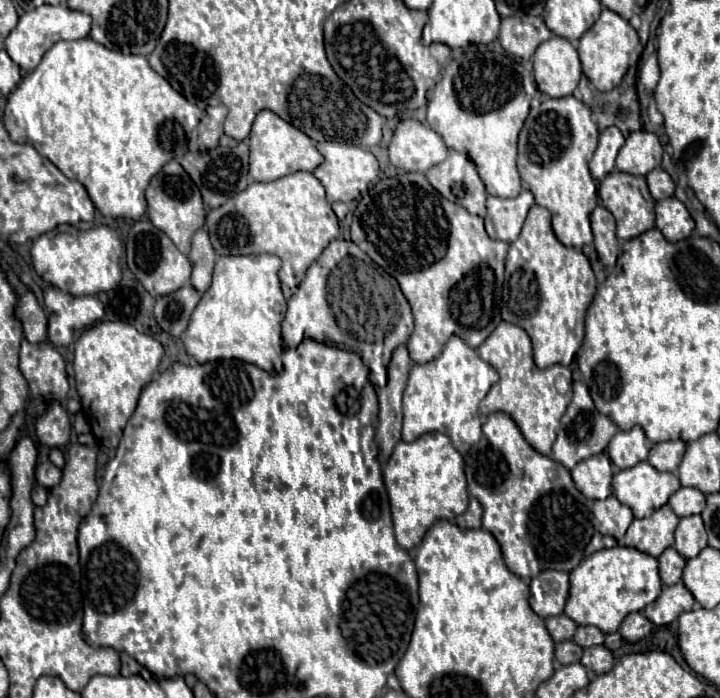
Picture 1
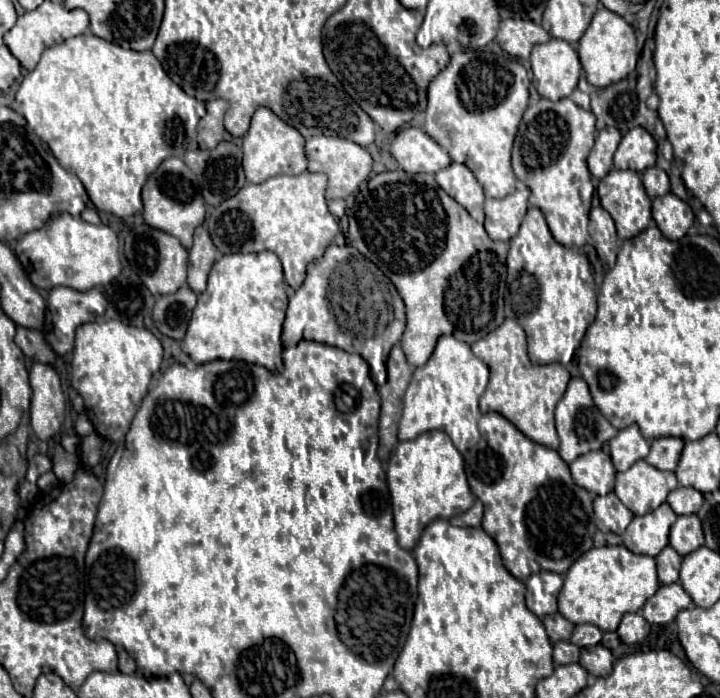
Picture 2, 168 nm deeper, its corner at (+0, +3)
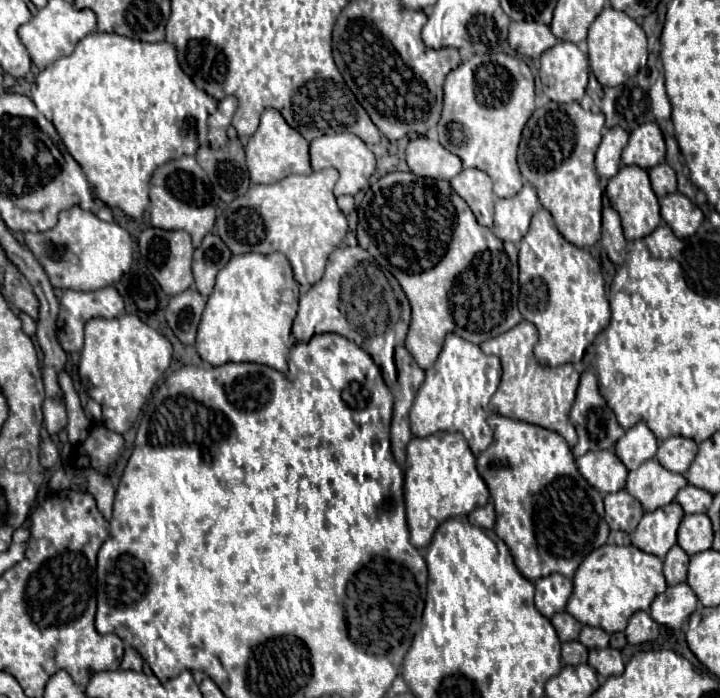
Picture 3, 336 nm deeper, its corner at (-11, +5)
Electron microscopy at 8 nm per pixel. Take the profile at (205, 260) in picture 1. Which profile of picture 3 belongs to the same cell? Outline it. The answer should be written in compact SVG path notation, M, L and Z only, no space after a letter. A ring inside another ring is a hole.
M207 234L201 242L201 246L195 250L193 256L193 276L195 286L203 298L207 298L213 292L215 276L217 272L231 260L229 248L219 240L217 234Z

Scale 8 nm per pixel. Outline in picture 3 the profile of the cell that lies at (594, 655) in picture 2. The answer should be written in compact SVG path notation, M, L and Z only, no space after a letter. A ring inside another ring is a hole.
M613 648L589 650L589 666L595 668L595 672L605 676L605 678L609 678L609 676L621 676L623 674L621 652L613 650Z

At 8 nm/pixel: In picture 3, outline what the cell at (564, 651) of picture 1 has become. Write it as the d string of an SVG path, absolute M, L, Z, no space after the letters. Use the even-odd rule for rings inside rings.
M565 642L561 646L561 658L567 666L577 666L587 662L587 648L581 642Z

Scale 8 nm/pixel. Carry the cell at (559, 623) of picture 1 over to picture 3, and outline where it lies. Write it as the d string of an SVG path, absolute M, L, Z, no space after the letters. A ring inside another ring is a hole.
M561 612L561 614L555 614L551 618L551 624L553 628L557 630L557 636L561 642L571 642L571 640L577 640L579 632L581 632L581 624L569 614L569 612Z

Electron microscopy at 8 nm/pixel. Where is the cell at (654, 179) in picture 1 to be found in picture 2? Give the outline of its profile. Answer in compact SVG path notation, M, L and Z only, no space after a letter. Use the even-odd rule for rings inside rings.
M652 166L648 170L642 172L642 182L644 182L644 188L648 192L650 198L656 198L656 196L664 196L670 192L670 180L668 180L668 174L658 168L658 166Z

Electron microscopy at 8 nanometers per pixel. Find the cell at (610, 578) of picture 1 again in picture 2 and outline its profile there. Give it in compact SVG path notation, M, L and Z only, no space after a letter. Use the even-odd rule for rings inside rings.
M602 546L582 554L566 572L558 596L558 608L572 624L594 624L600 630L616 630L626 612L638 612L658 590L656 562L652 556L634 554L626 546Z

